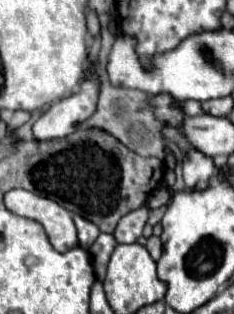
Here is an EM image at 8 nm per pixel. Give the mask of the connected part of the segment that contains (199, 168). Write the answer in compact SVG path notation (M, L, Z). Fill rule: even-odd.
M190 148L182 160L182 172L188 188L202 190L202 188L208 188L210 176L216 172L216 166L210 156L204 156L200 150Z

